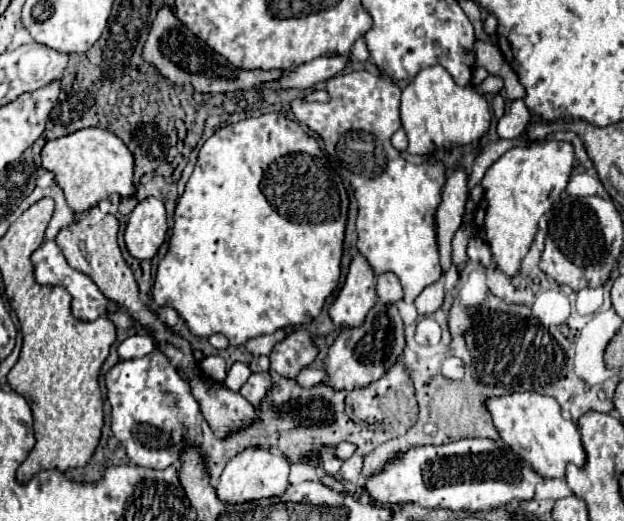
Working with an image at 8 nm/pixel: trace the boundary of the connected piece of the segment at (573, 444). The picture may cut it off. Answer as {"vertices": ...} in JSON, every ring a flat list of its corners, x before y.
{"vertices":[[513,393,507,397,493,397,487,401,487,409,493,415,493,423,505,441,517,455,521,455,537,475,565,479,565,467,575,463,585,465,585,451,581,451,581,433,577,425,561,415,559,403,553,397,543,397,539,393]]}

